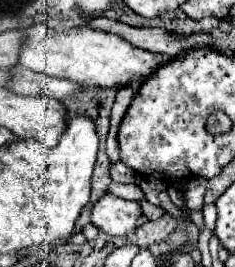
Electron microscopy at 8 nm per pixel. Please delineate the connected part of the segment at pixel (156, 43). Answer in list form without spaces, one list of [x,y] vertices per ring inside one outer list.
[[[105,16],[93,18],[91,28],[121,36],[137,48],[143,48],[143,50],[149,50],[155,54],[165,54],[169,58],[177,56],[185,48],[189,50],[191,46],[213,46],[211,34],[205,34],[205,32],[197,32],[197,34],[189,34],[189,36],[177,36],[177,34],[167,32],[165,28],[135,28],[135,26],[127,26],[123,22],[105,18]]]

